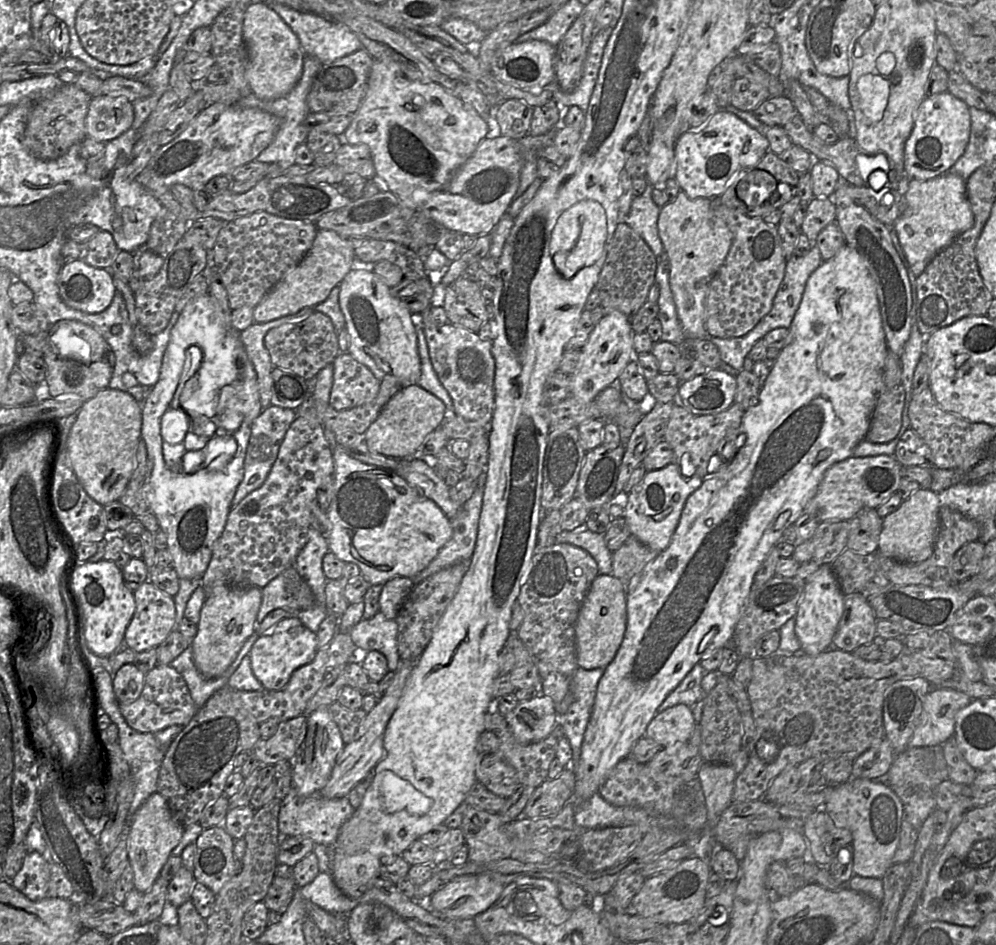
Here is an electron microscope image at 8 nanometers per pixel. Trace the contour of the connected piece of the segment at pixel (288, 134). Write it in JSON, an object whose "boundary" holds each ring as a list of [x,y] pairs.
{"boundary":[[[305,55],[302,76],[287,95],[274,100],[262,100],[257,98],[254,93],[250,93],[237,101],[239,107],[258,108],[273,115],[278,120],[278,129],[273,140],[257,156],[257,161],[268,164],[277,163],[279,165],[291,165],[295,163],[295,149],[298,145],[306,141],[308,132],[310,131],[306,126],[306,117],[310,113],[306,99],[313,80],[321,66],[322,63],[315,57]]]}

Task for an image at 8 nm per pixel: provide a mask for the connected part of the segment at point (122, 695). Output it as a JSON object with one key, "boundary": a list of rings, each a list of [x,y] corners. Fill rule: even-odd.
{"boundary":[[[133,663],[124,664],[116,672],[112,684],[119,704],[129,704],[139,698],[144,687],[145,675]]]}

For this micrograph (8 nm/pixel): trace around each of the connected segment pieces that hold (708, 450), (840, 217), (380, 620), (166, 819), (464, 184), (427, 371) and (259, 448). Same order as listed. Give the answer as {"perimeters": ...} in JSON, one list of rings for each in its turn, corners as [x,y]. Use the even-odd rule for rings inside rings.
{"perimeters":[[[[674,401],[672,412],[664,433],[664,441],[668,442],[675,454],[675,464],[685,477],[693,475],[704,479],[710,475],[714,462],[724,463],[721,452],[727,441],[724,439],[730,429],[737,429],[745,413],[741,404],[733,403],[726,410],[717,414],[695,415]]],[[[840,176],[835,191],[827,198],[831,198],[835,204],[836,222],[845,237],[846,245],[855,249],[867,263],[876,283],[887,348],[900,357],[911,331],[911,287],[907,271],[892,243],[890,228],[850,198],[848,195],[849,185]]],[[[377,612],[370,619],[364,619],[350,630],[350,636],[360,653],[379,651],[387,659],[389,671],[396,671],[400,665],[398,653],[398,625],[395,619],[387,619]]],[[[158,792],[151,794],[147,800],[139,807],[130,821],[130,831],[127,839],[128,861],[133,869],[134,888],[142,893],[146,893],[159,877],[161,869],[171,855],[171,851],[179,844],[184,828],[173,817],[167,801]]],[[[505,136],[486,138],[455,171],[447,185],[422,204],[421,211],[448,230],[461,234],[490,234],[515,197],[520,171],[521,158],[517,140]]],[[[415,321],[415,328],[418,337],[418,352],[421,360],[421,376],[417,385],[442,400],[446,406],[446,412],[448,412],[453,409],[452,399],[433,369],[423,327]]],[[[270,405],[262,410],[251,425],[251,435],[244,460],[244,475],[233,500],[231,509],[234,509],[241,500],[252,491],[258,489],[265,482],[273,464],[275,463],[280,446],[290,425],[296,418],[296,410]]]]}

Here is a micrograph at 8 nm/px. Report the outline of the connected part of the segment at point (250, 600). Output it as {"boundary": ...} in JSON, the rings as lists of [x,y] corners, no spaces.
{"boundary":[[[218,586],[208,594],[191,644],[194,665],[205,679],[221,676],[236,659],[244,642],[255,632],[261,602],[261,589],[254,586]]]}

